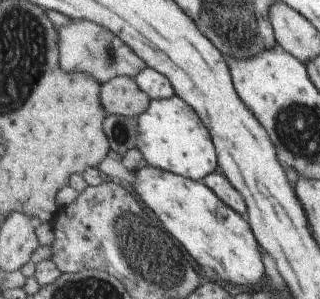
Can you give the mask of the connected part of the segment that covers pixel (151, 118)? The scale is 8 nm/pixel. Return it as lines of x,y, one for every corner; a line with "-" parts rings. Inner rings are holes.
146,68
137,75
136,83
153,100
148,111
137,118
136,147
142,154
142,162
150,167
199,182
217,171
220,163
212,133
200,116
180,96
176,96
171,81
159,71

